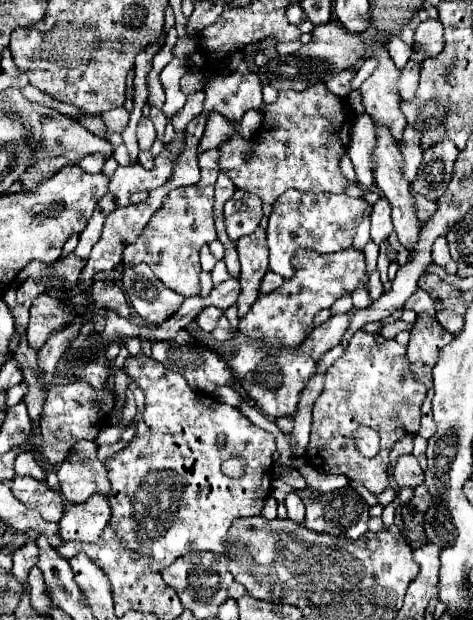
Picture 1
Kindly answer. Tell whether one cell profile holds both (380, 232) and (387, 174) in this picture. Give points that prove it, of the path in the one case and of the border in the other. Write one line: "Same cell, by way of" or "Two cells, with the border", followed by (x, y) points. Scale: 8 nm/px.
Two cells, with the border (382, 196), (384, 198), (387, 198), (388, 202), (390, 202), (391, 204), (391, 219), (393, 224), (393, 231)

